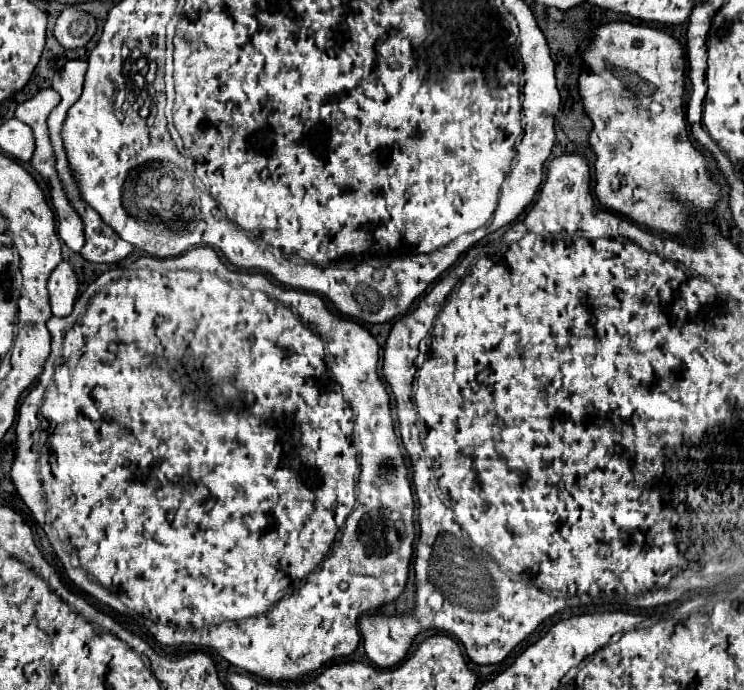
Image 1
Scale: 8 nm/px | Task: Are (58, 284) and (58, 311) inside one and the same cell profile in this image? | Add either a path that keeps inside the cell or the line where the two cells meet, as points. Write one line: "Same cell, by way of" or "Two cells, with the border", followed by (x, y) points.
Same cell, by way of (66, 296)

